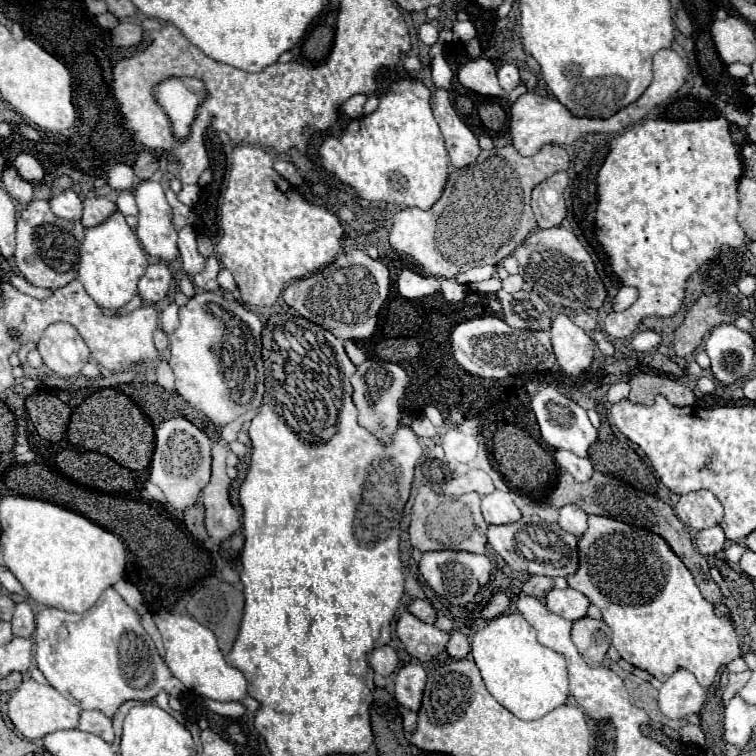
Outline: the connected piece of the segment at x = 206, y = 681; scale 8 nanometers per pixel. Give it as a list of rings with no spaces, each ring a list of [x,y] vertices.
[[[167,611],[157,613],[155,621],[163,635],[165,661],[173,675],[187,689],[213,701],[241,701],[247,695],[245,675],[239,669],[227,665],[223,653],[217,647],[217,639],[209,627],[203,627],[189,615],[173,615]]]

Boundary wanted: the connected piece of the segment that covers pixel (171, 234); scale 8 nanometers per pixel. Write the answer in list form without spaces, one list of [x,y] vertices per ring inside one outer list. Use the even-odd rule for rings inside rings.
[[[141,181],[133,189],[139,207],[139,225],[135,229],[137,239],[151,257],[173,261],[179,253],[177,231],[173,227],[173,211],[165,199],[161,183]]]

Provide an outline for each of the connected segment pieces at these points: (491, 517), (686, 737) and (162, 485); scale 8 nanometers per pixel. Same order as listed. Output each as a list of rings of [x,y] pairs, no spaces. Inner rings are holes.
[[[493,491],[481,499],[481,511],[487,523],[493,525],[505,525],[521,519],[519,507],[513,503],[509,493],[505,491]]]
[[[685,725],[681,731],[681,739],[685,743],[697,743],[697,745],[705,745],[705,735],[701,731],[699,725]]]
[[[175,417],[157,426],[155,453],[153,449],[153,461],[149,463],[147,470],[149,470],[151,483],[163,491],[163,499],[158,503],[177,511],[185,511],[187,507],[195,505],[199,491],[209,483],[209,475],[211,475],[209,465],[211,465],[211,441],[191,421],[187,421],[185,417]]]

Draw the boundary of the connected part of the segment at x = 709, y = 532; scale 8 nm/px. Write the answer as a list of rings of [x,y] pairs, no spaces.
[[[719,525],[715,527],[707,527],[707,529],[701,529],[697,531],[697,537],[695,537],[695,543],[699,547],[699,551],[703,555],[715,555],[723,549],[725,545],[725,533]]]

